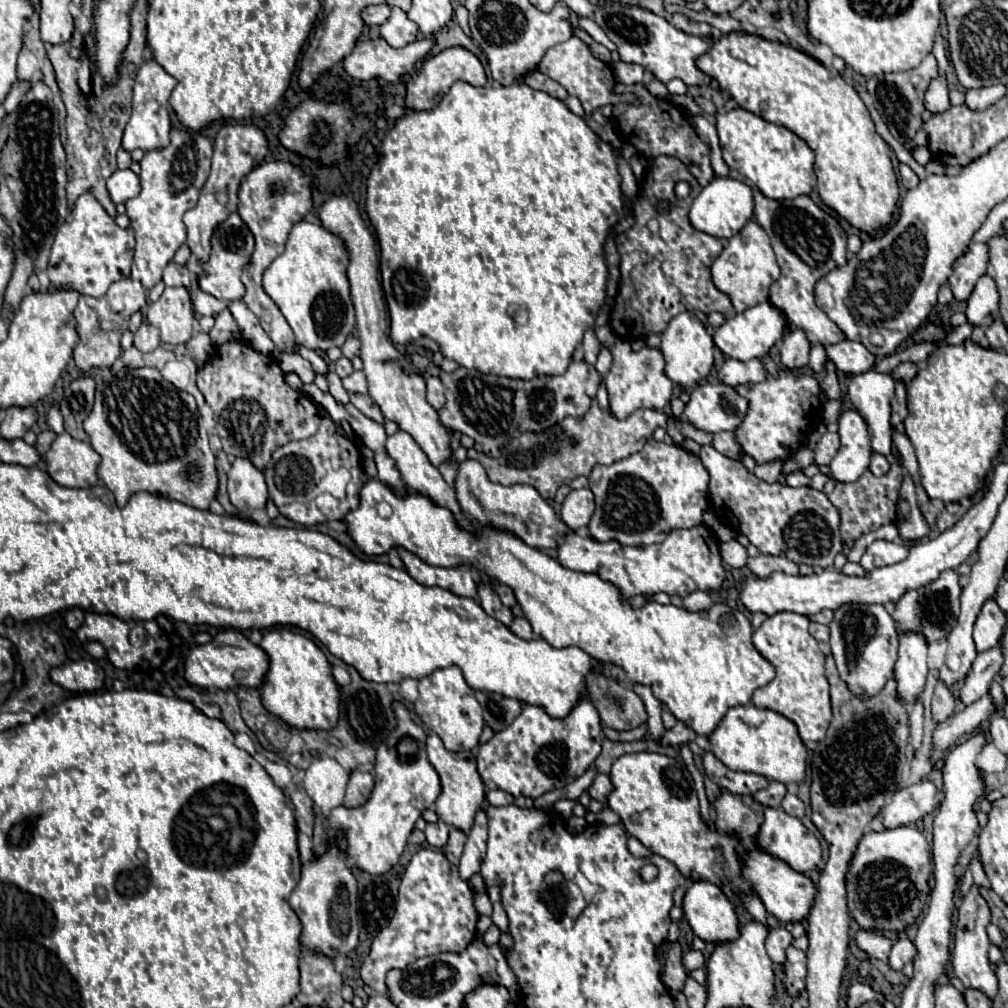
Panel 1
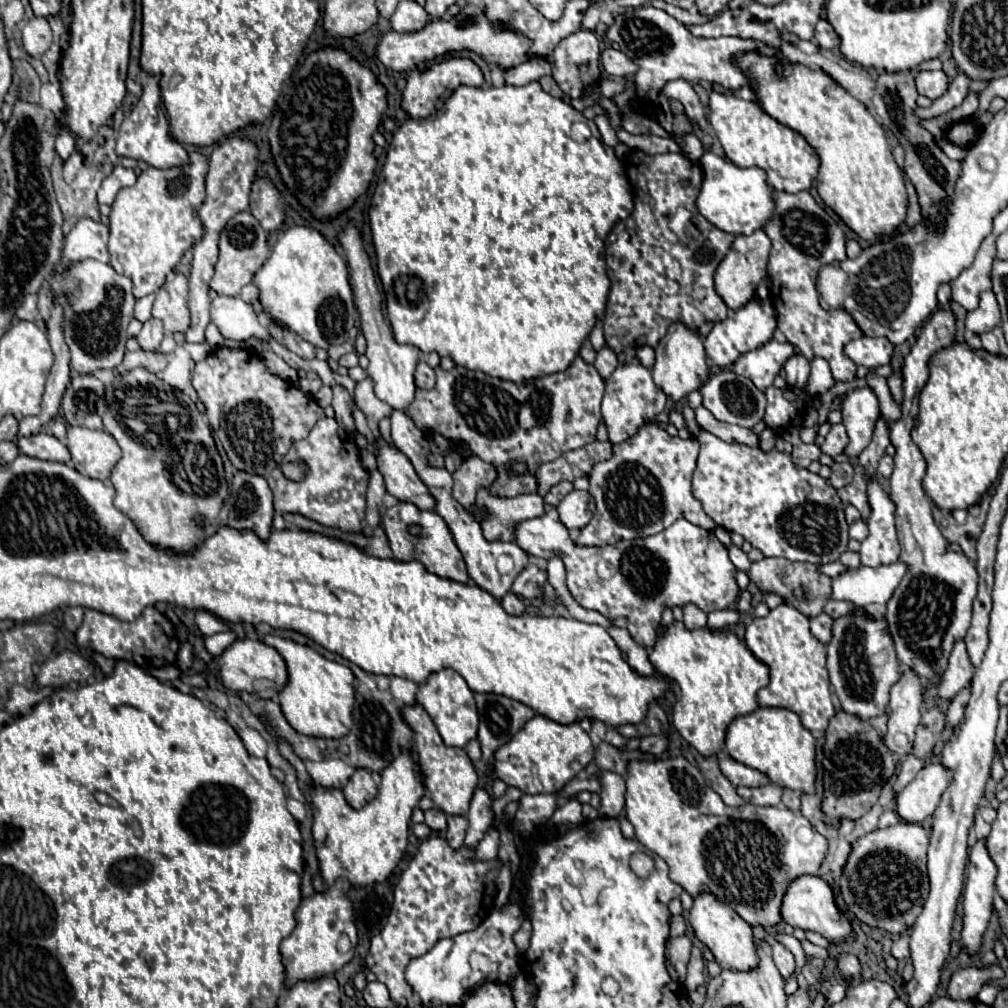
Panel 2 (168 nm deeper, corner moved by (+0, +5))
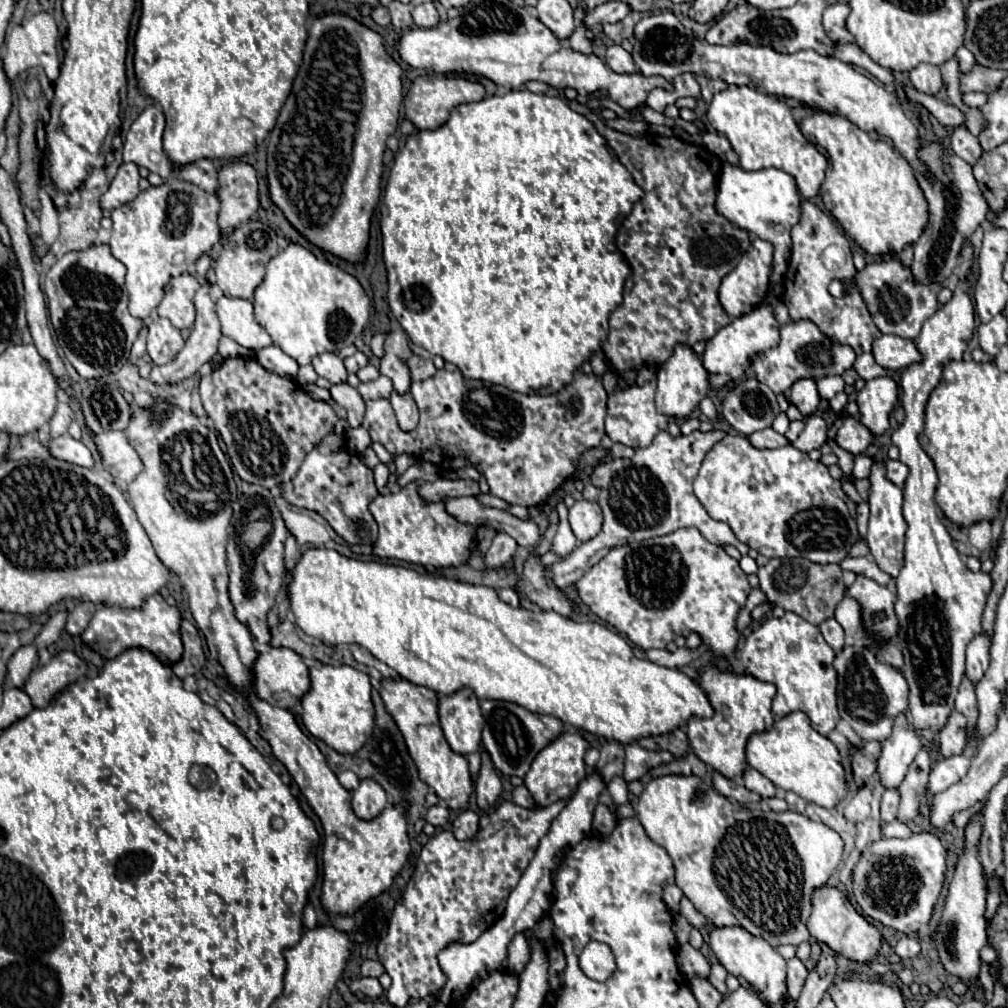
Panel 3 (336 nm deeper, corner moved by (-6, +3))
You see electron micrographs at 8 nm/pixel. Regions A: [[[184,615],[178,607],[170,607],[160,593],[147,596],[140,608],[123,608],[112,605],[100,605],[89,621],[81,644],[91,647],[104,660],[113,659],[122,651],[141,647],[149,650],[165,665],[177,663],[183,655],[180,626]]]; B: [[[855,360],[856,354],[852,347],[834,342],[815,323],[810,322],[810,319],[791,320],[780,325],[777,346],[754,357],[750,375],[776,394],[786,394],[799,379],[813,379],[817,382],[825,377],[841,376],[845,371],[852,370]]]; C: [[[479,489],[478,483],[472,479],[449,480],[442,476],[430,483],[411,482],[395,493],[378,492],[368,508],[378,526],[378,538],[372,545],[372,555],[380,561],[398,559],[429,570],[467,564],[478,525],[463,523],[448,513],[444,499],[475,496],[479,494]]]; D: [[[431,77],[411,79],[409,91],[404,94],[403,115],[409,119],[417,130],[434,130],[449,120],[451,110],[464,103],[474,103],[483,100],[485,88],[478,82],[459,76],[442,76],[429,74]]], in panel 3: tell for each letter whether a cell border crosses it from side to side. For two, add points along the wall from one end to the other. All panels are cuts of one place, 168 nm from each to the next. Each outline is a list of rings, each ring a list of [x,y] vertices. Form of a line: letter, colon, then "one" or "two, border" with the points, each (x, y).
A: one
B: one
C: two, border (418, 483), (417, 493), (426, 503), (443, 502)
D: one

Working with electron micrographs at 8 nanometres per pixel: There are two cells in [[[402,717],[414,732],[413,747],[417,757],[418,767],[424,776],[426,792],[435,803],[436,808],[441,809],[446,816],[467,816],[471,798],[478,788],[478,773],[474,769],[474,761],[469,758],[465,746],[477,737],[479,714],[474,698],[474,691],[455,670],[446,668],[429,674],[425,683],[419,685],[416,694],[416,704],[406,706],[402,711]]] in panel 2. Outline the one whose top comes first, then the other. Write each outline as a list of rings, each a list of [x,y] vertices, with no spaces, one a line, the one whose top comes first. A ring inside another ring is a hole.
[[[446,668],[430,673],[425,683],[419,685],[416,704],[421,705],[431,716],[445,745],[464,748],[477,737],[479,714],[474,691],[469,689],[465,679],[455,670]]]
[[[421,705],[406,706],[402,711],[402,717],[414,732],[415,757],[417,757],[420,772],[424,776],[428,796],[435,803],[436,808],[441,809],[446,816],[467,816],[471,798],[479,782],[478,773],[473,765],[474,761],[469,758],[465,748],[445,745],[433,719]]]

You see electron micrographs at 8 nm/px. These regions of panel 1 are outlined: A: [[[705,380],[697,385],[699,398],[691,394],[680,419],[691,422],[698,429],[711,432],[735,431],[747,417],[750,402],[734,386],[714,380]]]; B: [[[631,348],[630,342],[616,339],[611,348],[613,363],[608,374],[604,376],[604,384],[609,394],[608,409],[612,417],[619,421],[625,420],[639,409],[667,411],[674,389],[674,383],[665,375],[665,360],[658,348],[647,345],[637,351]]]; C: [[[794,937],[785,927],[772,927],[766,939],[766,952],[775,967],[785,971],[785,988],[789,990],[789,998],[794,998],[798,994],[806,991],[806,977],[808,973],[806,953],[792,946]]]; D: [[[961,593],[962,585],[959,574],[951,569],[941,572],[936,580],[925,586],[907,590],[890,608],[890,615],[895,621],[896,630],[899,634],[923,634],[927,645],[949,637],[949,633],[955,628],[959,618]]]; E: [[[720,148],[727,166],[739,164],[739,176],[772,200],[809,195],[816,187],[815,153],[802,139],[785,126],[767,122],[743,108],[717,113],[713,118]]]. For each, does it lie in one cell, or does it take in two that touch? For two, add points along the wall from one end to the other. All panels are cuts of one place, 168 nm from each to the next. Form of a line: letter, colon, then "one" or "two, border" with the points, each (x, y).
A: one
B: one
C: two, border (791, 945), (786, 948), (785, 963), (782, 968)
D: one
E: one

